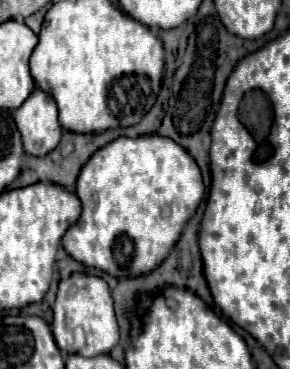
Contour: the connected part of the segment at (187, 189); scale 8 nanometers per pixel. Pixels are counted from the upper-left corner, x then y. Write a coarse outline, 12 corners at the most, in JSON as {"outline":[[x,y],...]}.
{"outline":[[120,136],[82,166],[62,238],[116,278],[156,268],[204,182],[172,138]]}

